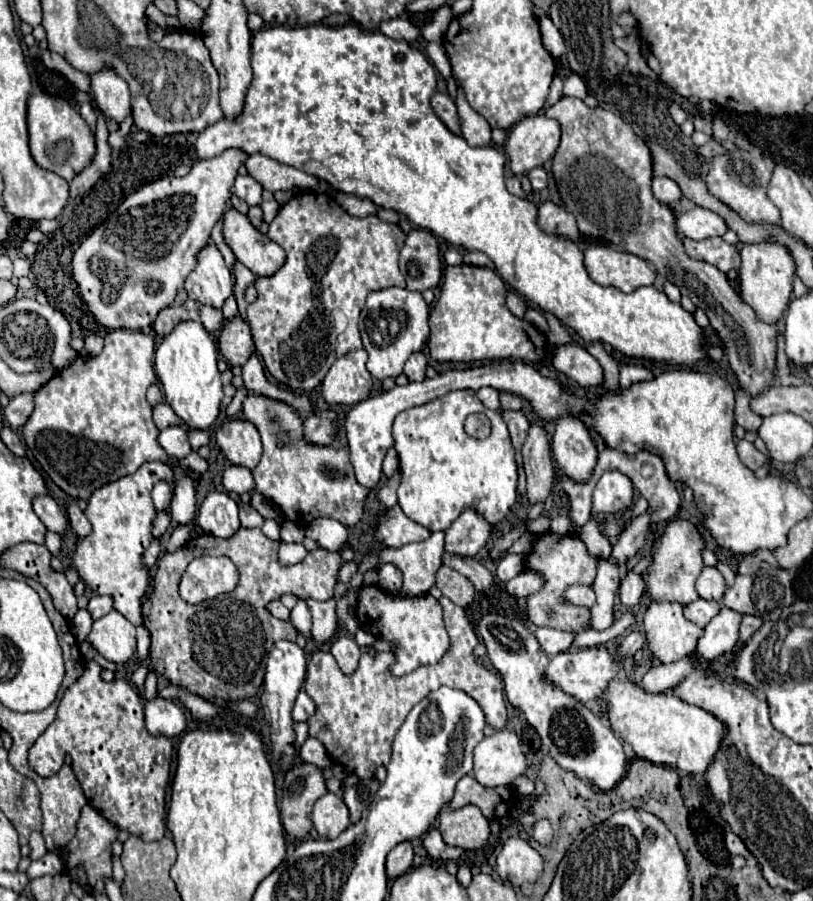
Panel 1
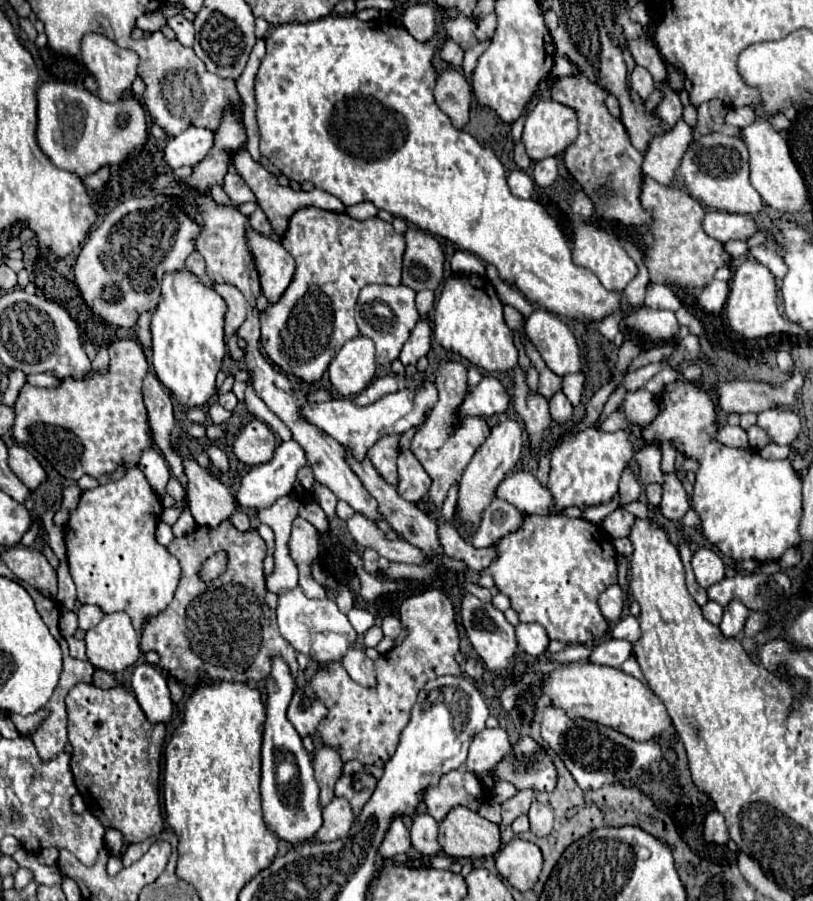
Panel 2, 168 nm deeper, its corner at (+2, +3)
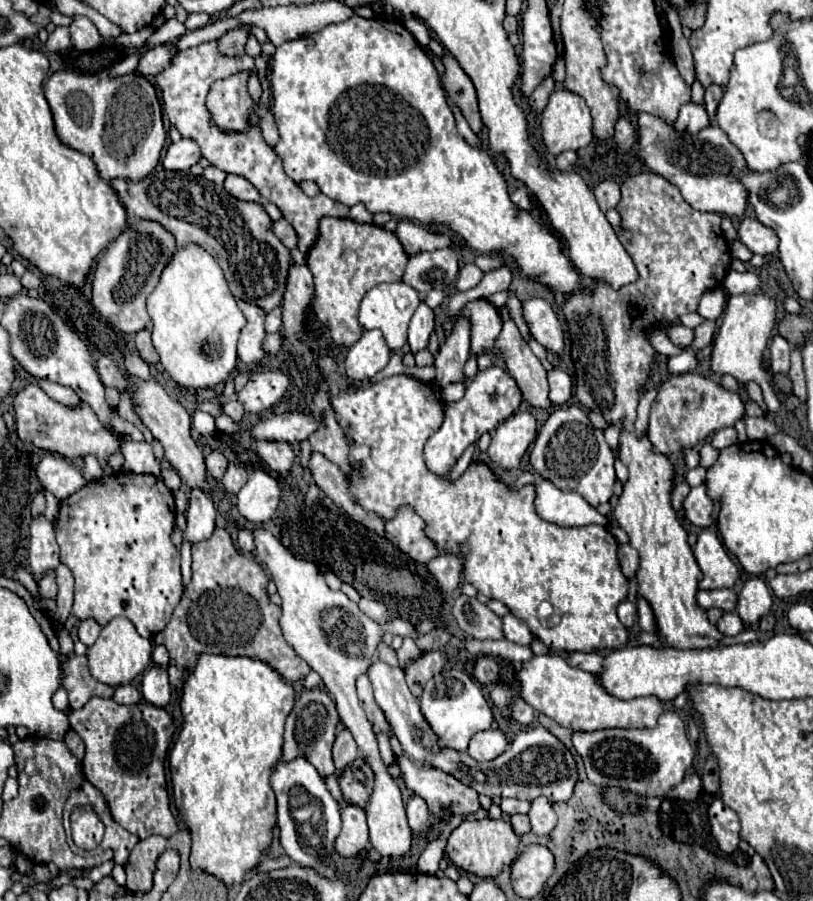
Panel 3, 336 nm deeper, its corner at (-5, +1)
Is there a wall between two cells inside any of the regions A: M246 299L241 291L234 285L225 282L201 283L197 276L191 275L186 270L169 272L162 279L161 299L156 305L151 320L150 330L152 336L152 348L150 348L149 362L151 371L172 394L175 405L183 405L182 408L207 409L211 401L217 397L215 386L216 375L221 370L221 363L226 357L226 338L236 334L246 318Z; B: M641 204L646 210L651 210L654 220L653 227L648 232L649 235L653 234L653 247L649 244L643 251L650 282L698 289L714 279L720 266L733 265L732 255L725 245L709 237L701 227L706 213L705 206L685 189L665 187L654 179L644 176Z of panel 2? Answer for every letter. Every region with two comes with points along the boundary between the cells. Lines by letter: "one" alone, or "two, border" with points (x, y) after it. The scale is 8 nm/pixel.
A: two, border (209, 283), (225, 305), (223, 333), (226, 337)
B: one

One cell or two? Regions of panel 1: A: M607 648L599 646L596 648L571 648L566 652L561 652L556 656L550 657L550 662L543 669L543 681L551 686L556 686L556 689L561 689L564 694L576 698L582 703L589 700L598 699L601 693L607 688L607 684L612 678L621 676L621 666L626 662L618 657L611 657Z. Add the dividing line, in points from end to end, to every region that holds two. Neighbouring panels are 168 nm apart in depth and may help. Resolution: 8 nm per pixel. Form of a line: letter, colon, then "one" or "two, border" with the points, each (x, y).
A: one

